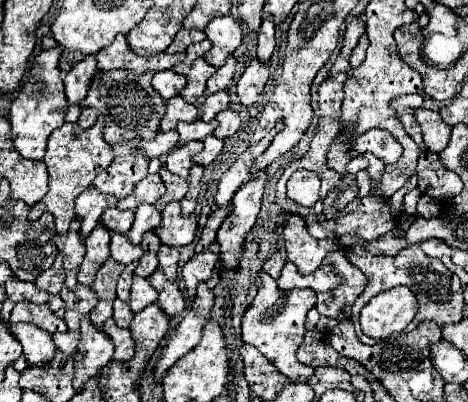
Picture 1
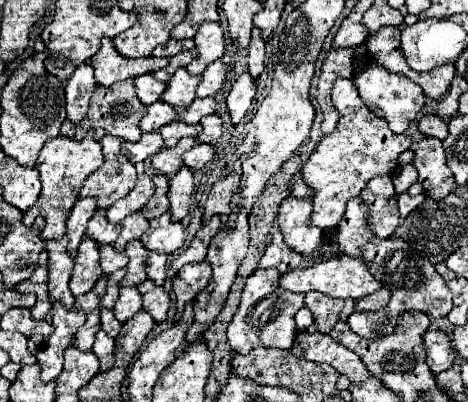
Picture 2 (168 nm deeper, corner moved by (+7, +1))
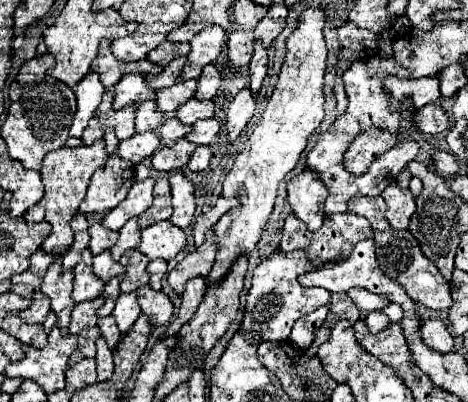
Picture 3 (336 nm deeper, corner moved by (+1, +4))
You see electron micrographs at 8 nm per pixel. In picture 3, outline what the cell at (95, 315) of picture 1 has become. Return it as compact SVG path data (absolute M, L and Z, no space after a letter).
M102 297L74 305L72 321L70 321L70 333L78 335L78 349L70 357L70 365L74 365L74 361L78 361L78 359L96 355L94 341L102 335L98 331L98 315L96 315L100 305L102 305Z

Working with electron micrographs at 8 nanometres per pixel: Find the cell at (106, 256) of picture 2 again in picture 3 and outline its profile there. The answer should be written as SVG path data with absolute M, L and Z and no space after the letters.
M102 251L100 255L94 257L94 273L104 279L104 281L110 281L112 277L120 275L124 271L124 267L112 259L110 251Z

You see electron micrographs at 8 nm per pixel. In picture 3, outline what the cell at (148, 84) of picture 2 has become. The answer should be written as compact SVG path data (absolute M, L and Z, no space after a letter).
M136 73L136 75L126 75L116 87L114 87L116 95L114 95L114 109L122 109L128 103L144 103L148 99L156 97L156 91L146 83L144 75Z

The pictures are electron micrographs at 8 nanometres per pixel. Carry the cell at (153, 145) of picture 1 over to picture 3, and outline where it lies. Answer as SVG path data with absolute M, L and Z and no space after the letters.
M136 133L126 141L120 141L118 145L118 155L130 163L140 163L146 157L154 155L156 149L160 147L160 139L156 133Z

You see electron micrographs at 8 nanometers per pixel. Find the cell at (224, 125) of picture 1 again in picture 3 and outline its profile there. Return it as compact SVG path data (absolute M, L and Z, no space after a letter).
M202 119L192 125L192 131L186 137L196 145L210 145L218 135L218 131L220 131L220 123L216 119Z

